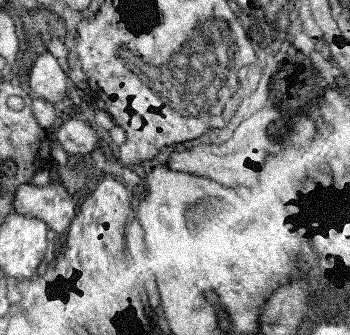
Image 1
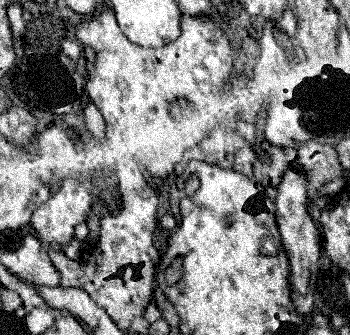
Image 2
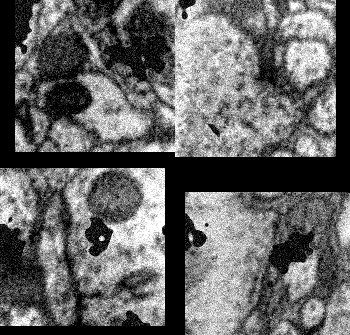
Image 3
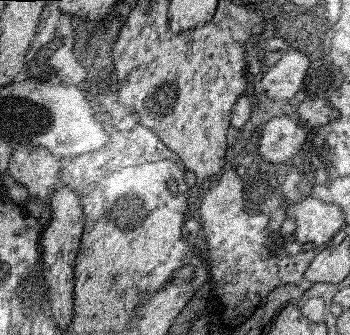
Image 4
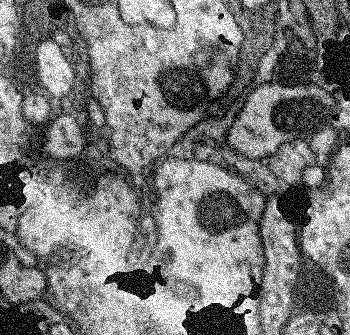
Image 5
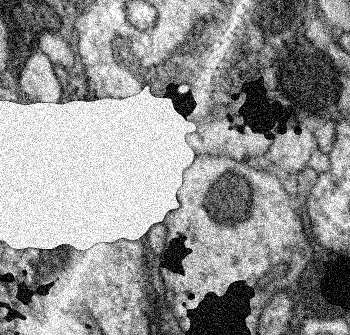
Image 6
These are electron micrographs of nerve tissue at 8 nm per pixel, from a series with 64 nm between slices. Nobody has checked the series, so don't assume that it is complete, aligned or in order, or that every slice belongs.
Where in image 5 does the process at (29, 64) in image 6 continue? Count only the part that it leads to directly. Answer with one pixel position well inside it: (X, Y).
(55, 73)

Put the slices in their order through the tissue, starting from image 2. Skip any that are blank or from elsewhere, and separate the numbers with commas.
2, 4, 5, 3, 1, 6

